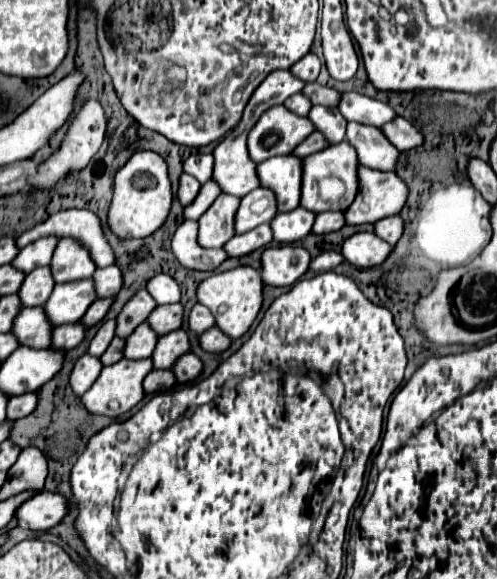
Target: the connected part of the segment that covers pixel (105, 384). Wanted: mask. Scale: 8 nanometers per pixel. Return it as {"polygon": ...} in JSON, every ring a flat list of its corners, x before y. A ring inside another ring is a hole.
{"polygon":[[145,358,145,360,119,360,115,362,113,366,105,366,99,374,99,378,93,382,93,386,81,396,81,402,85,406,87,412,91,414,103,414,103,416,121,416,125,412,129,412,143,396,143,376,147,376,149,372,153,370,151,366,151,360]]}

